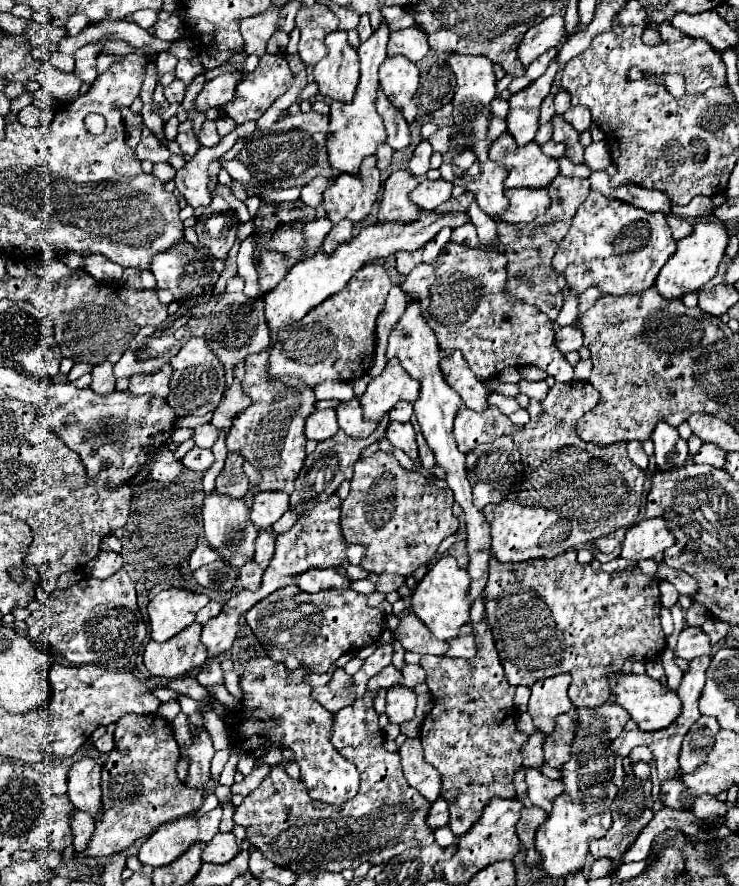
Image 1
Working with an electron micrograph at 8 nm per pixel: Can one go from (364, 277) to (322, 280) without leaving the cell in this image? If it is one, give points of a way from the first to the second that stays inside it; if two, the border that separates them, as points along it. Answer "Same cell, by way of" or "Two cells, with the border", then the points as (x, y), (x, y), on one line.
Two cells, with the border (304, 315), (315, 308), (315, 306), (319, 306), (329, 296), (340, 292), (347, 286), (353, 274), (359, 268), (372, 262), (383, 263)

